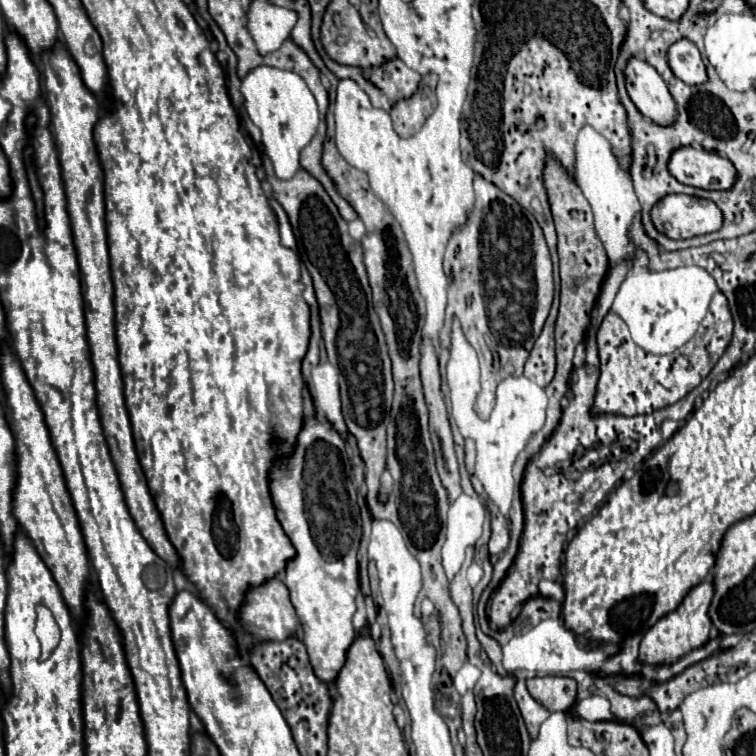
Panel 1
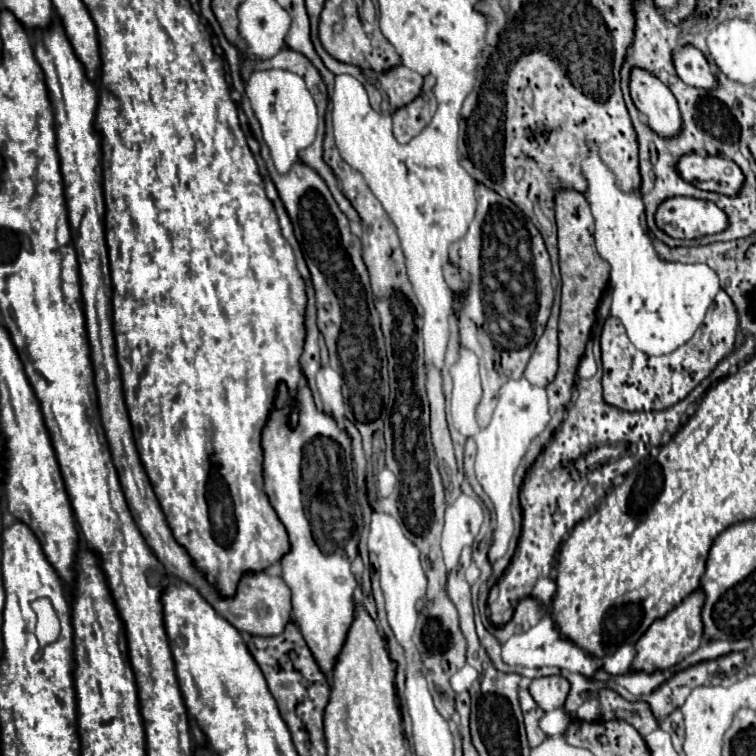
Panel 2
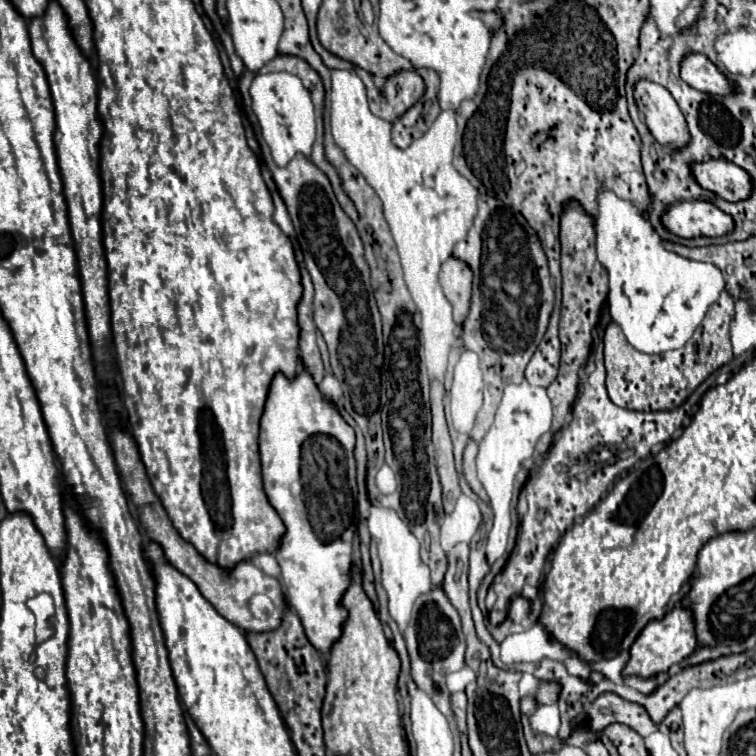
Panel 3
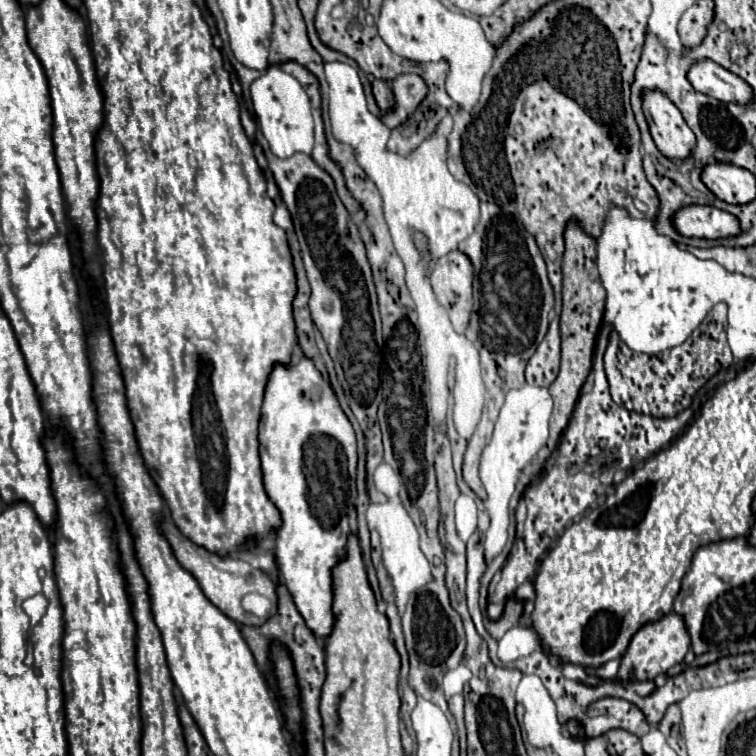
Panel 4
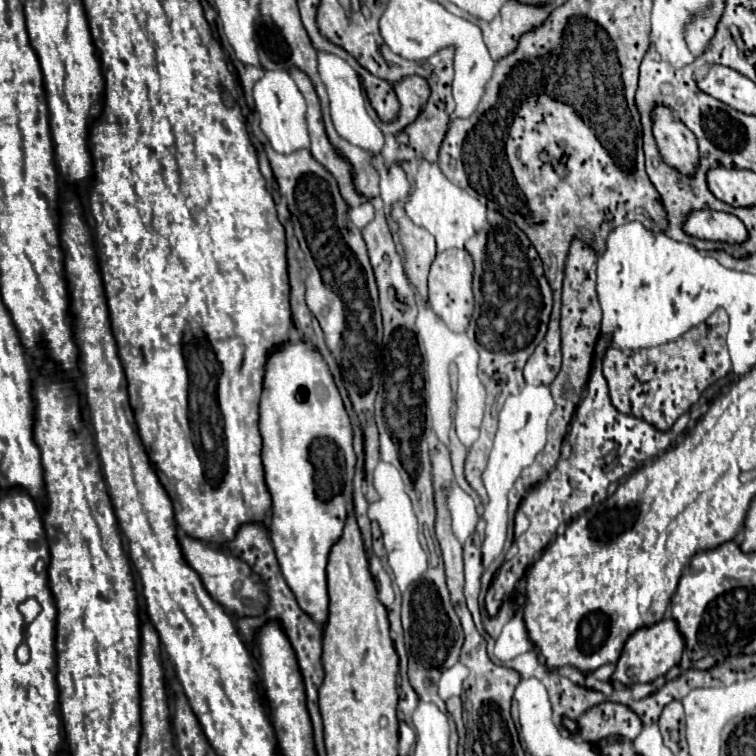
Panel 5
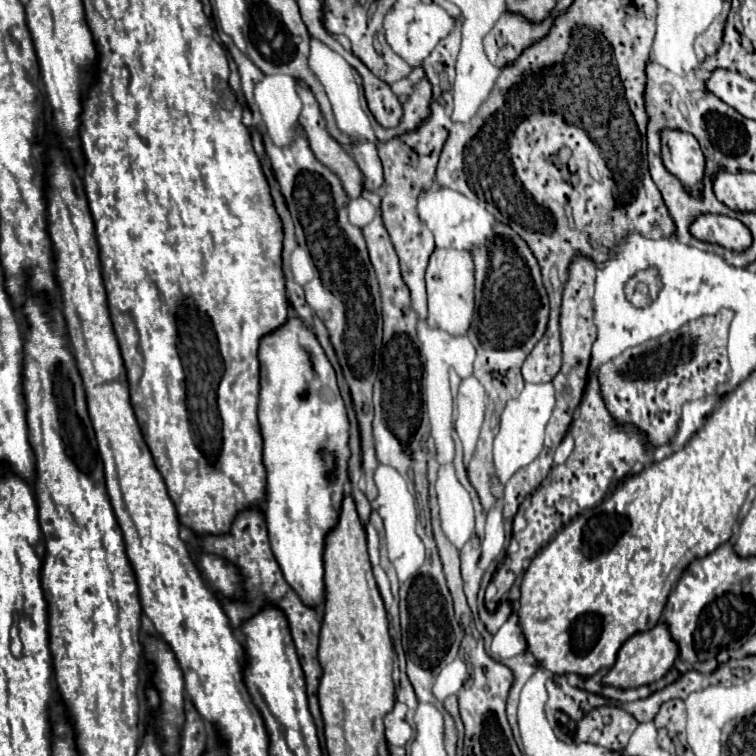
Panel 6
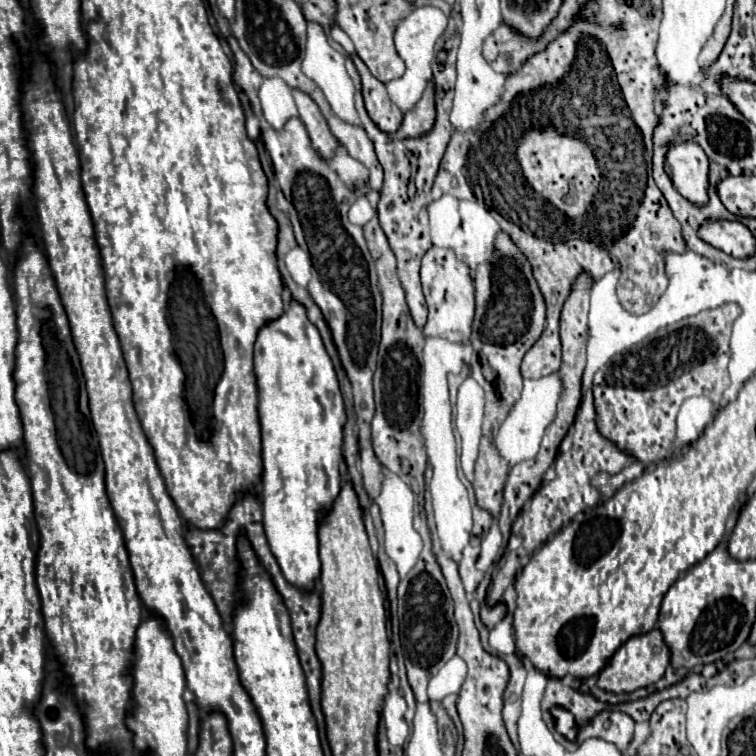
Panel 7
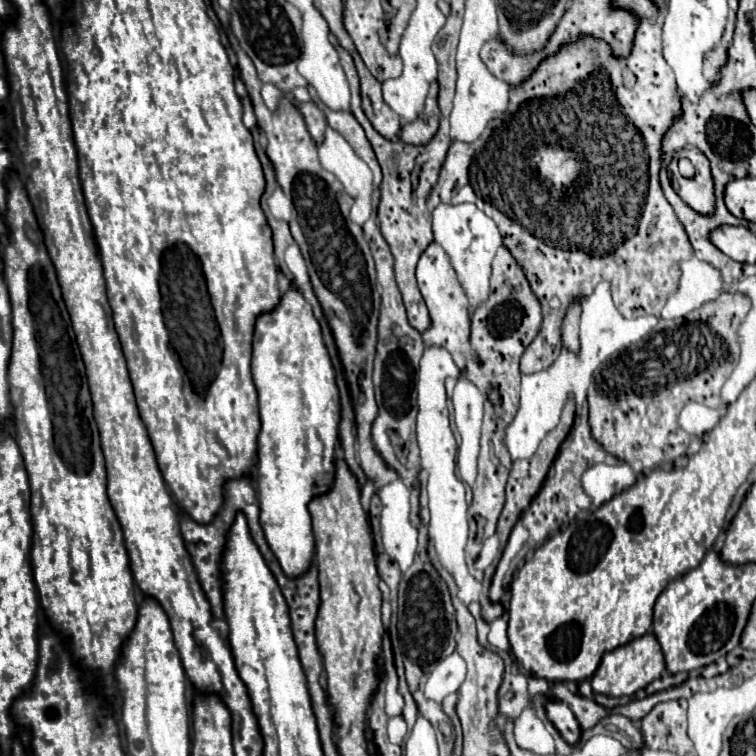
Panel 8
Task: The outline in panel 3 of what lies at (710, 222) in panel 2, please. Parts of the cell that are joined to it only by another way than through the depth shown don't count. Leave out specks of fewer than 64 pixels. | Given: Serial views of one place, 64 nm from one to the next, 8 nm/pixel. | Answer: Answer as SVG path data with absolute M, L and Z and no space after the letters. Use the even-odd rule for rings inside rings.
M680 200L668 206L662 214L662 224L668 232L680 238L722 236L732 232L732 218L704 200Z

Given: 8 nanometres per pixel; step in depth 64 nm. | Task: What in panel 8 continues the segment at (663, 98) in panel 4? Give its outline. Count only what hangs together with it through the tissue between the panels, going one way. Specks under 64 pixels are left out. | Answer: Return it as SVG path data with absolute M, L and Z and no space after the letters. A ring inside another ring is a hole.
M680 150L672 156L668 164L668 174L672 180L672 188L678 192L678 196L696 212L700 214L710 214L714 208L714 182L710 176L710 164L708 158L696 150ZM688 158L694 166L694 176L684 178L678 170L678 160Z

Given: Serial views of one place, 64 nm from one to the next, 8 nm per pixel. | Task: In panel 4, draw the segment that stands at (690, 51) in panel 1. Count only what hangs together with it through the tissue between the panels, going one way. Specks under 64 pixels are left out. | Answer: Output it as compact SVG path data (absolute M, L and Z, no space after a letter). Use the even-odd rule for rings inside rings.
M708 58L694 62L690 66L686 78L694 86L694 90L708 94L722 102L744 104L752 98L752 90L748 88L748 84L742 78L724 70L722 66L718 66L716 62L712 62Z

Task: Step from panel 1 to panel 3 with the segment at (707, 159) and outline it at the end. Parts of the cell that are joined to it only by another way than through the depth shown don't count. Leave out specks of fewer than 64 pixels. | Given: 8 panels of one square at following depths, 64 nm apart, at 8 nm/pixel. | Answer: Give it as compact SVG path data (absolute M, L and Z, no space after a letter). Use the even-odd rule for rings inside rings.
M724 158L692 162L690 172L704 190L710 190L724 200L736 202L750 196L750 176L734 162Z

